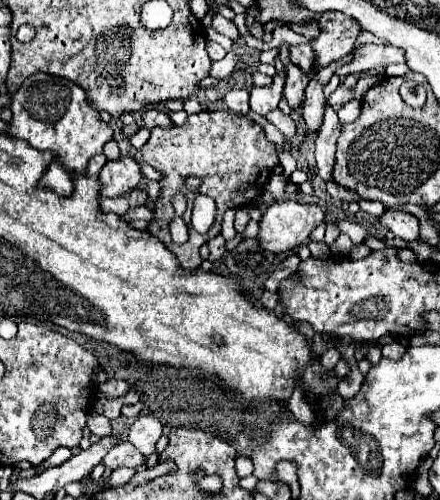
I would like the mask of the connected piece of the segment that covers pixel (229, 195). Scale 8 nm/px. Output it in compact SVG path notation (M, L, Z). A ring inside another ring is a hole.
M203 110L199 114L191 114L187 116L187 122L183 126L167 126L167 128L155 126L151 130L147 144L141 148L141 154L143 154L143 160L163 176L159 182L161 194L155 200L155 214L151 218L151 224L145 230L157 236L177 256L179 266L185 270L197 270L201 266L203 260L199 256L199 248L201 244L209 242L213 236L221 232L223 212L229 208L233 210L245 208L251 202L255 202L261 196L265 184L269 182L273 166L279 162L275 144L267 140L263 128L257 122L253 122L247 116L237 116L223 110L217 110L217 112ZM191 176L201 180L199 192L211 196L217 202L217 216L207 234L197 234L191 228L191 208L193 208L195 192L189 192L185 188L185 180ZM175 192L183 192L187 196L187 212L183 214L183 220L189 226L189 240L181 246L171 240L169 228L167 228L175 216L175 210L171 206L171 198L175 196Z

